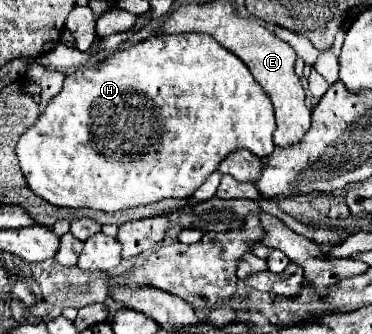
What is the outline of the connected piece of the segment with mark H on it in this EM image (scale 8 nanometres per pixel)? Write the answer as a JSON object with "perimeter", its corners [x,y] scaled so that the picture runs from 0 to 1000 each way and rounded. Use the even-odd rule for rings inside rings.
{"perimeter":[[[409,102],[392,120],[376,120],[355,132],[339,150],[312,150],[285,168],[285,180],[263,198],[220,198],[188,228],[177,228],[167,269],[129,305],[124,329],[102,347],[102,359],[54,407],[43,431],[43,461],[54,479],[54,503],[70,527],[70,545],[91,581],[108,593],[129,599],[134,611],[151,617],[188,617],[188,623],[253,623],[274,635],[312,635],[355,617],[382,617],[382,611],[409,611],[430,605],[441,593],[505,593],[538,551],[581,509],[586,485],[629,455],[634,443],[661,443],[688,467],[720,467],[737,449],[731,401],[737,401],[742,365],[737,365],[737,335],[731,311],[715,287],[715,275],[699,263],[699,251],[683,240],[672,210],[640,168],[629,168],[618,150],[597,144],[565,102],[435,102],[419,108]]]}

